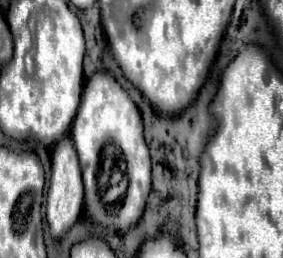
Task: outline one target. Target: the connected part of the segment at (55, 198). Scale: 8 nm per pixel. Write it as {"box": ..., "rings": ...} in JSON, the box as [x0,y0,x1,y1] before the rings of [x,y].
{"box":[46,135,84,239],"rings":[[[64,135],[64,139],[60,139],[60,143],[56,143],[56,147],[52,149],[52,179],[46,197],[46,219],[50,223],[50,233],[54,239],[64,237],[66,231],[74,225],[74,221],[82,211],[82,203],[84,203],[84,185],[82,185],[80,159],[76,155],[70,135]]]}

